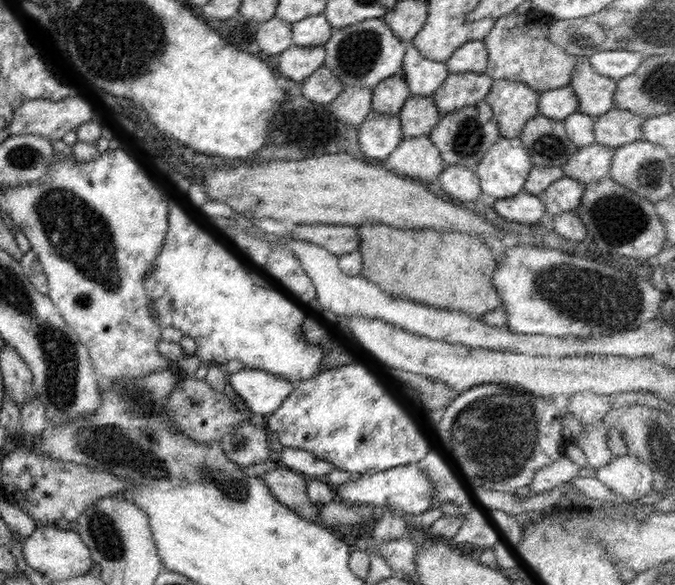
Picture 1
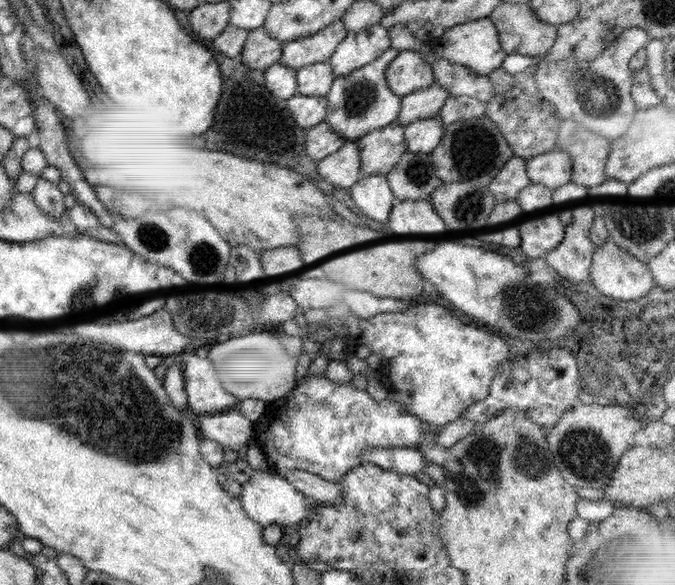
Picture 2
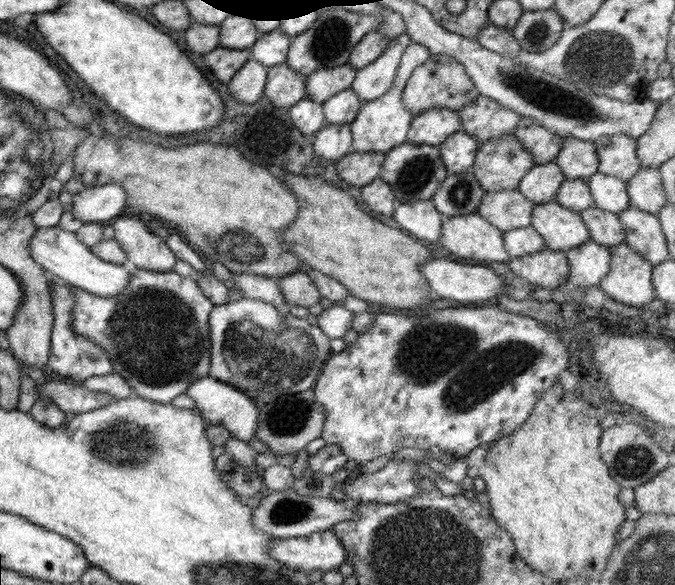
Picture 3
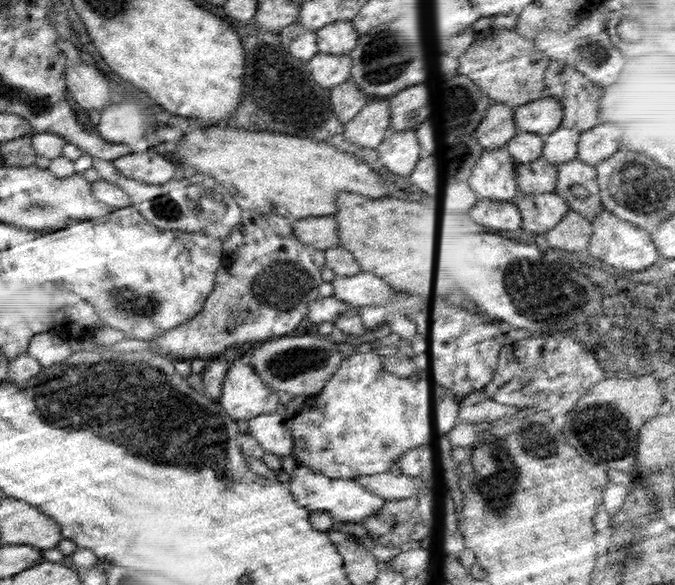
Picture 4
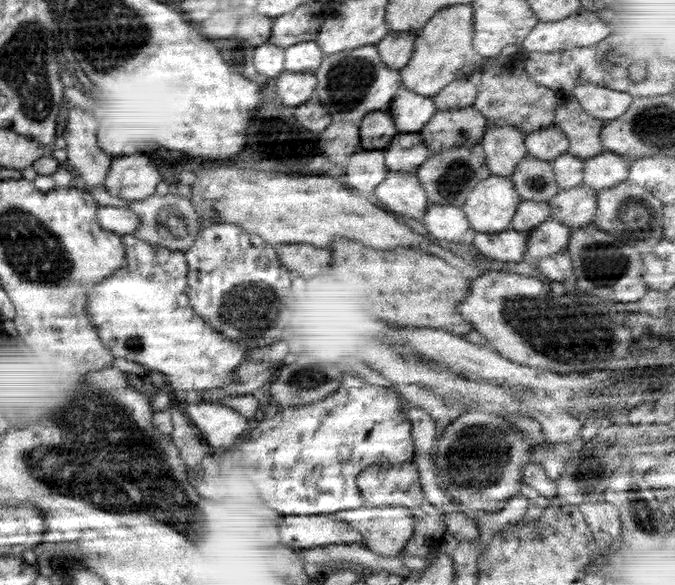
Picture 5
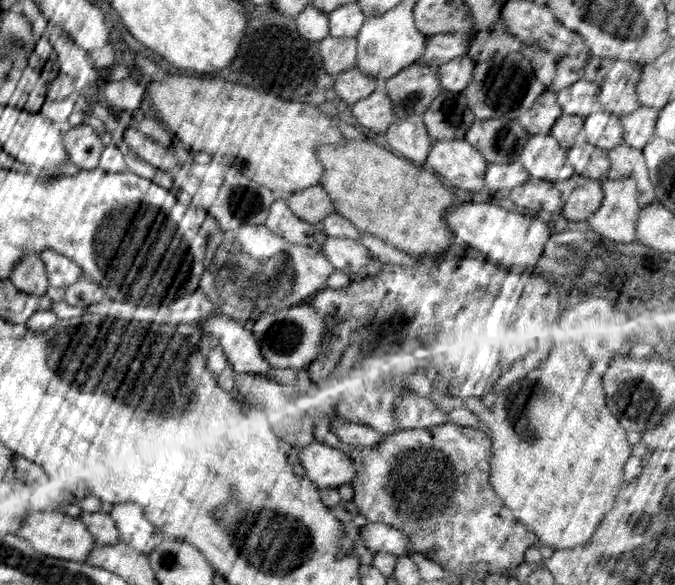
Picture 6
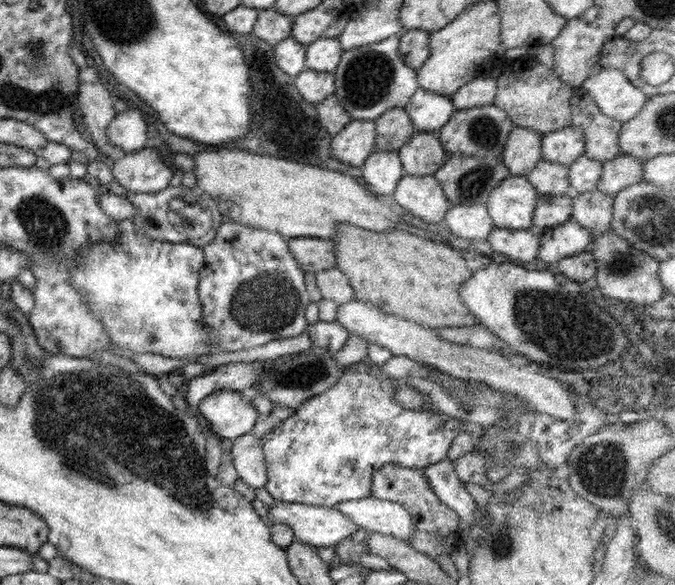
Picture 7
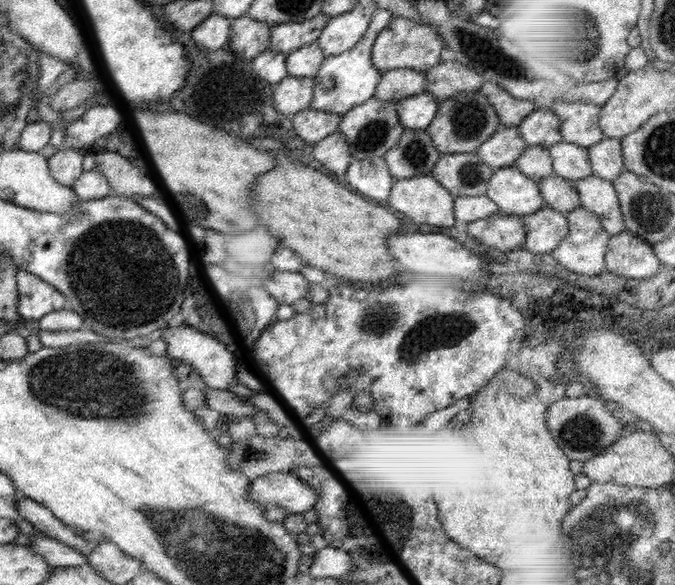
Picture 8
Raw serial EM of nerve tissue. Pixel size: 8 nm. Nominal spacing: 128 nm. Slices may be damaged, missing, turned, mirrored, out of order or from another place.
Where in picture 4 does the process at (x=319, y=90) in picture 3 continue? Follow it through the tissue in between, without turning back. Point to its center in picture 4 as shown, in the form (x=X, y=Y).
(x=341, y=5)

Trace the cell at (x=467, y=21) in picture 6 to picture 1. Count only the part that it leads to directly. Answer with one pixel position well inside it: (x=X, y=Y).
(x=406, y=19)

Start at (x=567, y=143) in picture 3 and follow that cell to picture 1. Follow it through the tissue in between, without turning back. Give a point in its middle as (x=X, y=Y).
(x=558, y=104)

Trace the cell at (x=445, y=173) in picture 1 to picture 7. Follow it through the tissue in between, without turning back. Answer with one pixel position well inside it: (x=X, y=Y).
(x=469, y=223)

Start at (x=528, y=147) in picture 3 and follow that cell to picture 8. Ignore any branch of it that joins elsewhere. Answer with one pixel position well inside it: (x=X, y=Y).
(x=511, y=112)

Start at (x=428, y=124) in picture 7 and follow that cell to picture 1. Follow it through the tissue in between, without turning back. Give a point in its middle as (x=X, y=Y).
(x=423, y=78)

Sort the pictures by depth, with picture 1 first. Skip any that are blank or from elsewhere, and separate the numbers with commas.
1, 5, 7, 4, 2, 6, 8, 3

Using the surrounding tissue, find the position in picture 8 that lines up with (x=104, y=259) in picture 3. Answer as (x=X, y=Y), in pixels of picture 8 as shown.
(x=77, y=192)

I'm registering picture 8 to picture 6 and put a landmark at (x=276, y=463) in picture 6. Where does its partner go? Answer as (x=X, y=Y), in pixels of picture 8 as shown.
(x=248, y=491)

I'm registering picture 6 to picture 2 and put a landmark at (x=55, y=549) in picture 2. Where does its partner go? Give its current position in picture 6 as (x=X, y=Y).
(x=120, y=513)

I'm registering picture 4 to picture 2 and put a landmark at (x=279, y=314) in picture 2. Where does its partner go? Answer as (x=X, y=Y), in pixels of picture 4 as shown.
(x=308, y=312)

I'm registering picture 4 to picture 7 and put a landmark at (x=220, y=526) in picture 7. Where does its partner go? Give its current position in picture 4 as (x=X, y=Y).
(x=252, y=510)

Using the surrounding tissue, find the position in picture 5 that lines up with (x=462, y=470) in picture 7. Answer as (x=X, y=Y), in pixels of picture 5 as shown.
(x=446, y=476)

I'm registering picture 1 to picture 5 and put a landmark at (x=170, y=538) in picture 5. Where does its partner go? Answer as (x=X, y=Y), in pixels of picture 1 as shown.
(x=216, y=504)

